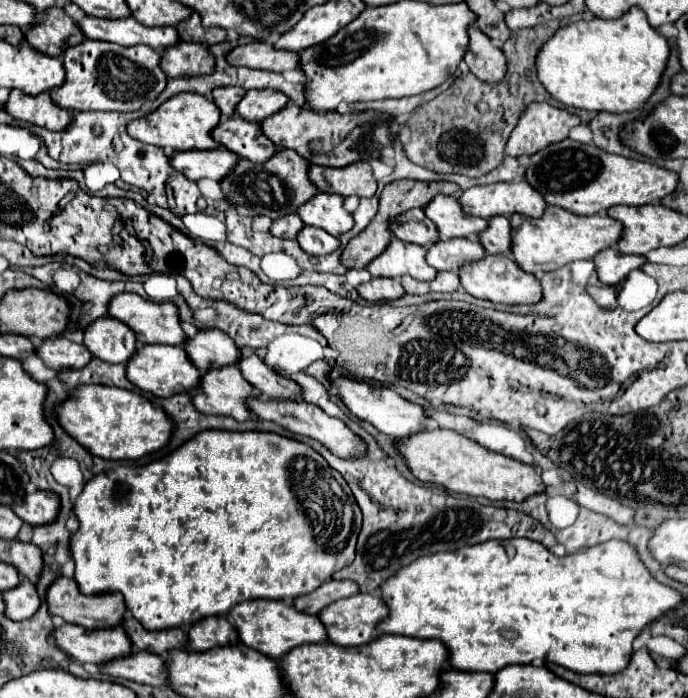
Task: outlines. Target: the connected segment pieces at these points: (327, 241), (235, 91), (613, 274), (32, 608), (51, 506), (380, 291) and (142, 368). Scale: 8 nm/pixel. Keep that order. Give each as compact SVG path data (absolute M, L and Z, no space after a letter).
M303 227L301 235L297 235L297 243L309 255L327 255L341 245L337 237L317 227Z
M215 87L211 91L211 95L213 95L215 105L221 109L221 113L225 113L225 115L231 117L233 111L235 111L235 105L245 95L245 89L243 87Z
M615 247L603 249L593 257L595 271L599 275L599 281L605 285L617 285L621 283L633 269L639 269L645 263L645 257L641 255L625 255Z
M23 581L21 585L17 585L11 591L5 591L3 599L7 605L7 617L13 621L25 621L25 619L33 617L41 607L37 589L29 581Z
M35 491L29 493L21 505L15 505L13 511L29 525L49 525L57 521L59 495L53 491Z
M375 277L367 283L361 283L355 289L357 289L359 297L365 301L389 301L389 299L397 299L405 293L399 279L389 279L389 277Z
M143 345L127 363L127 379L139 389L153 393L155 397L179 395L181 391L189 393L197 383L201 383L199 369L191 363L183 347L161 347L161 345Z

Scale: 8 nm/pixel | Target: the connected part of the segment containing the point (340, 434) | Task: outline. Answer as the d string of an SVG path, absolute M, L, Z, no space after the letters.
M249 399L249 407L251 411L265 421L273 421L277 425L281 425L283 429L295 433L295 435L305 435L311 437L315 441L319 441L321 445L325 445L333 455L337 455L339 459L361 459L367 453L367 443L355 435L341 419L329 417L325 411L321 411L317 405L305 403L305 401L275 401L275 399Z

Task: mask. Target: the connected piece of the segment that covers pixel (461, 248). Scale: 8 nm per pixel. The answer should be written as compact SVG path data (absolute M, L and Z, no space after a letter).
M475 237L469 239L439 239L433 247L427 249L427 263L437 271L457 271L461 265L469 261L477 261L485 257L481 243Z

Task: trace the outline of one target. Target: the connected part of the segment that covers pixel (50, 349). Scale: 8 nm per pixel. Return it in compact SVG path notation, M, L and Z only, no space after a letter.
M65 337L45 339L43 345L37 347L37 355L49 369L55 369L55 371L81 369L93 357L85 345L73 343Z

